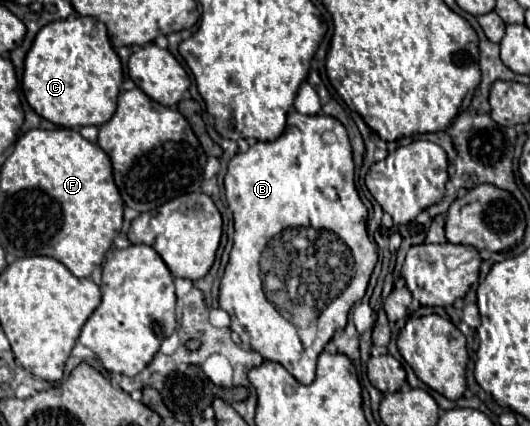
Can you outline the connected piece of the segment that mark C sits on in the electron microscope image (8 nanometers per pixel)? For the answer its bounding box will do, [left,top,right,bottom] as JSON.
[23,16,121,128]

